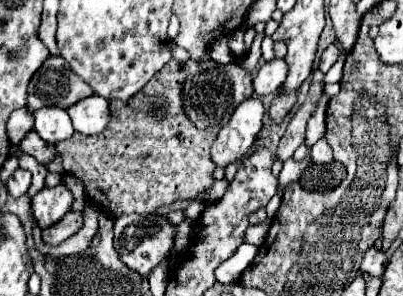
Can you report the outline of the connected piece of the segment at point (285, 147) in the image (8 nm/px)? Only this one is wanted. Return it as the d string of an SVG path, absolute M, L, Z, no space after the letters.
M319 70L313 72L309 93L305 104L299 108L299 112L293 116L293 120L289 122L279 146L277 146L277 152L275 152L275 160L289 160L293 156L293 152L297 150L297 146L305 140L305 128L307 128L307 122L311 118L311 114L315 112L317 108L317 102L321 98L322 80L324 74Z

